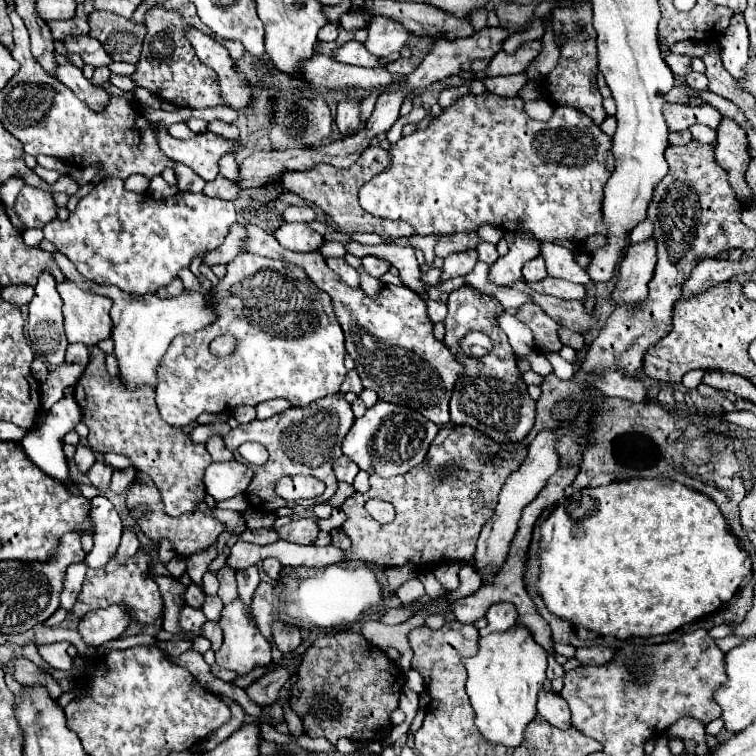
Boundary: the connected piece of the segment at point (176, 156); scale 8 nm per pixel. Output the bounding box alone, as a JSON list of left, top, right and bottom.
[157,129,241,181]

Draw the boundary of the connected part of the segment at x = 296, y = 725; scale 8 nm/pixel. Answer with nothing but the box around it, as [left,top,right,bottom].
[283,701,303,737]

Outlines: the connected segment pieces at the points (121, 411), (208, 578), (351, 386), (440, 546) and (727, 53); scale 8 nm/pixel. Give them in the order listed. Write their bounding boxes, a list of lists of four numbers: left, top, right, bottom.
[[75,347,211,517],[203,572,219,595],[341,369,363,395],[343,425,527,567],[719,13,749,79]]

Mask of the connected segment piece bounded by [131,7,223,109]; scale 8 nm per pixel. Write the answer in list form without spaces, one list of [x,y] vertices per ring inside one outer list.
[[[153,7],[145,15],[147,35],[143,41],[141,59],[137,63],[137,71],[131,75],[131,79],[139,85],[151,91],[155,97],[161,97],[163,101],[169,101],[177,107],[189,107],[189,109],[205,109],[213,105],[223,105],[223,99],[219,97],[219,85],[217,75],[213,69],[203,65],[199,57],[195,57],[195,51],[191,43],[185,39],[185,23],[181,19],[173,19],[167,23],[167,17],[183,17],[179,11],[169,11],[163,7]]]

